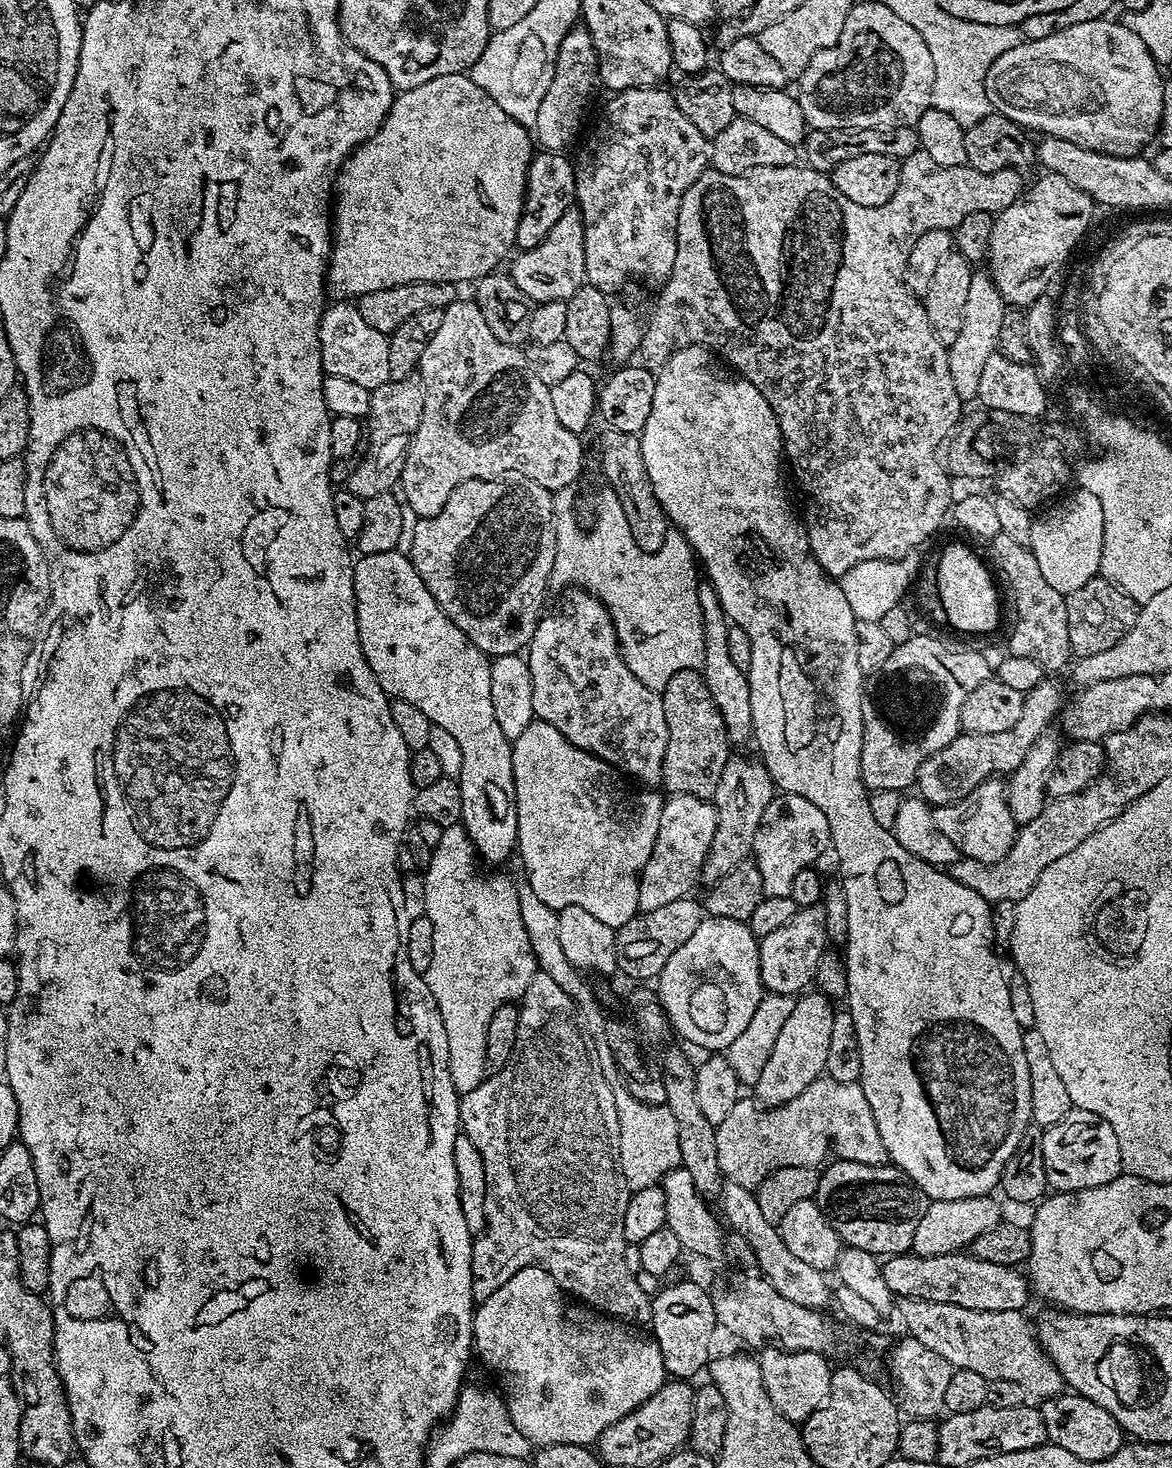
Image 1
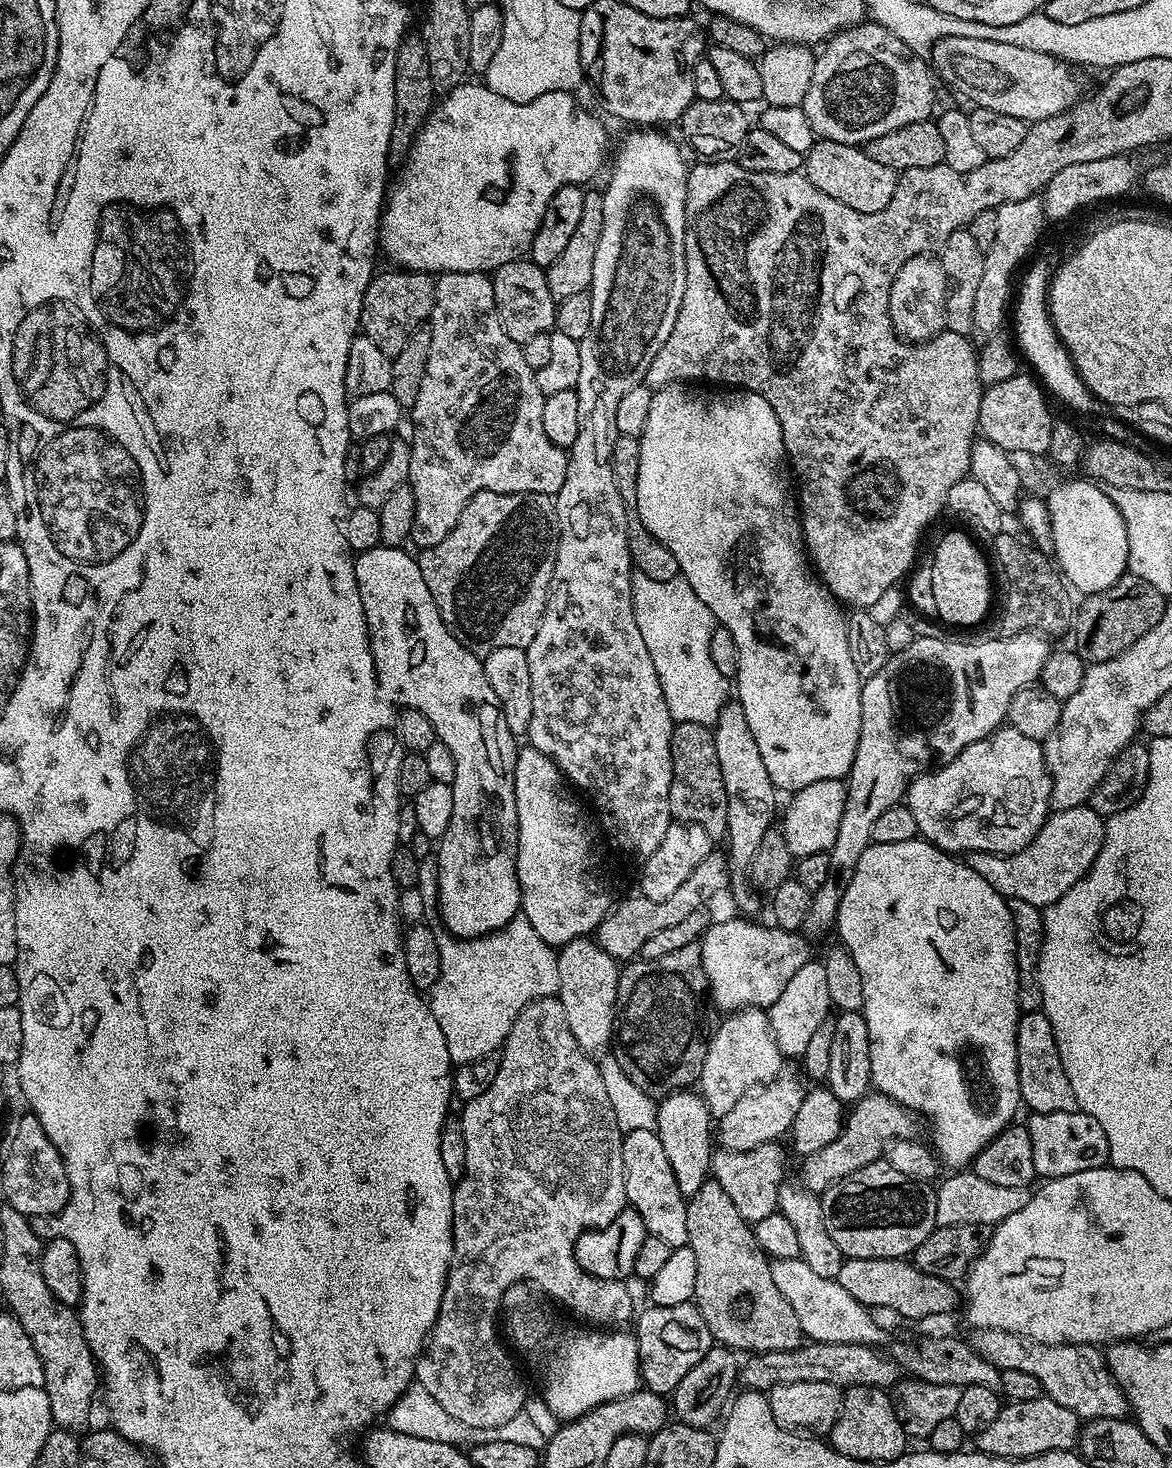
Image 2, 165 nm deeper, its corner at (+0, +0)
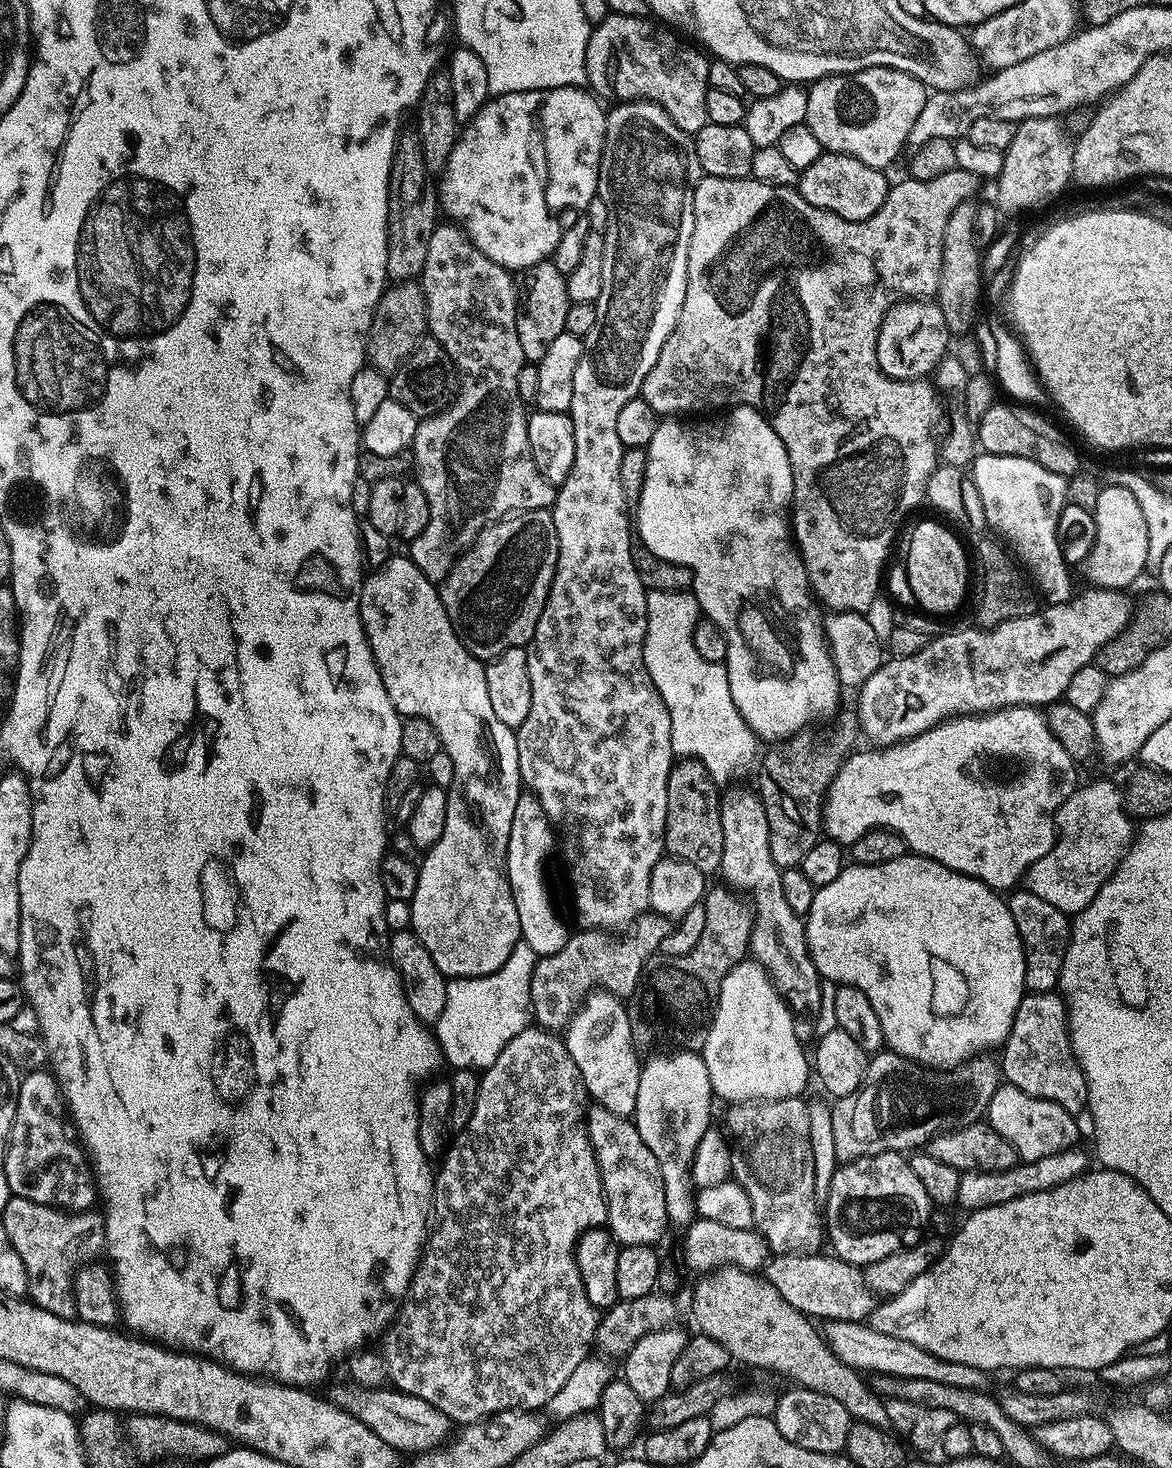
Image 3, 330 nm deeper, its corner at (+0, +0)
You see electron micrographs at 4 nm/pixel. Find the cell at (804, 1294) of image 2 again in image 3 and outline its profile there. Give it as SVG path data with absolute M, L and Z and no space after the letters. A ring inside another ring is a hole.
M829 1320L823 1325L822 1335L828 1341L835 1356L846 1366L855 1368L861 1374L882 1372L886 1378L930 1378L930 1382L946 1382L946 1386L962 1386L962 1390L983 1392L989 1386L989 1373L978 1370L974 1366L962 1366L960 1362L946 1362L946 1358L938 1358L922 1346L914 1346L914 1342L906 1342L902 1338L894 1338L886 1334L878 1334L867 1323L855 1320Z

